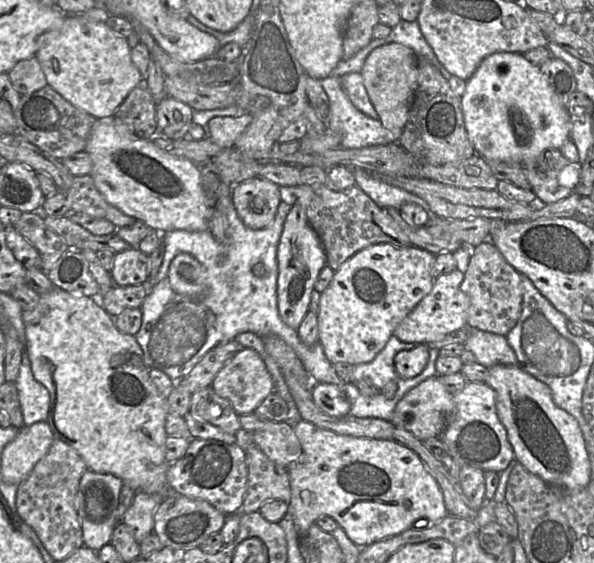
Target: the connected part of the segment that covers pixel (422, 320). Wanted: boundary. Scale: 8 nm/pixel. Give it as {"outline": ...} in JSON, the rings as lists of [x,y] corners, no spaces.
{"outline":[[[456,268],[434,279],[432,290],[397,325],[393,336],[400,341],[428,344],[467,326],[468,297],[461,290],[464,274]]]}

